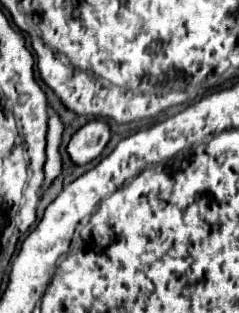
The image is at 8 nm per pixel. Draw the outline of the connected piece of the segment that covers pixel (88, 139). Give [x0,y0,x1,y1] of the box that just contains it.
[66,121,110,165]

